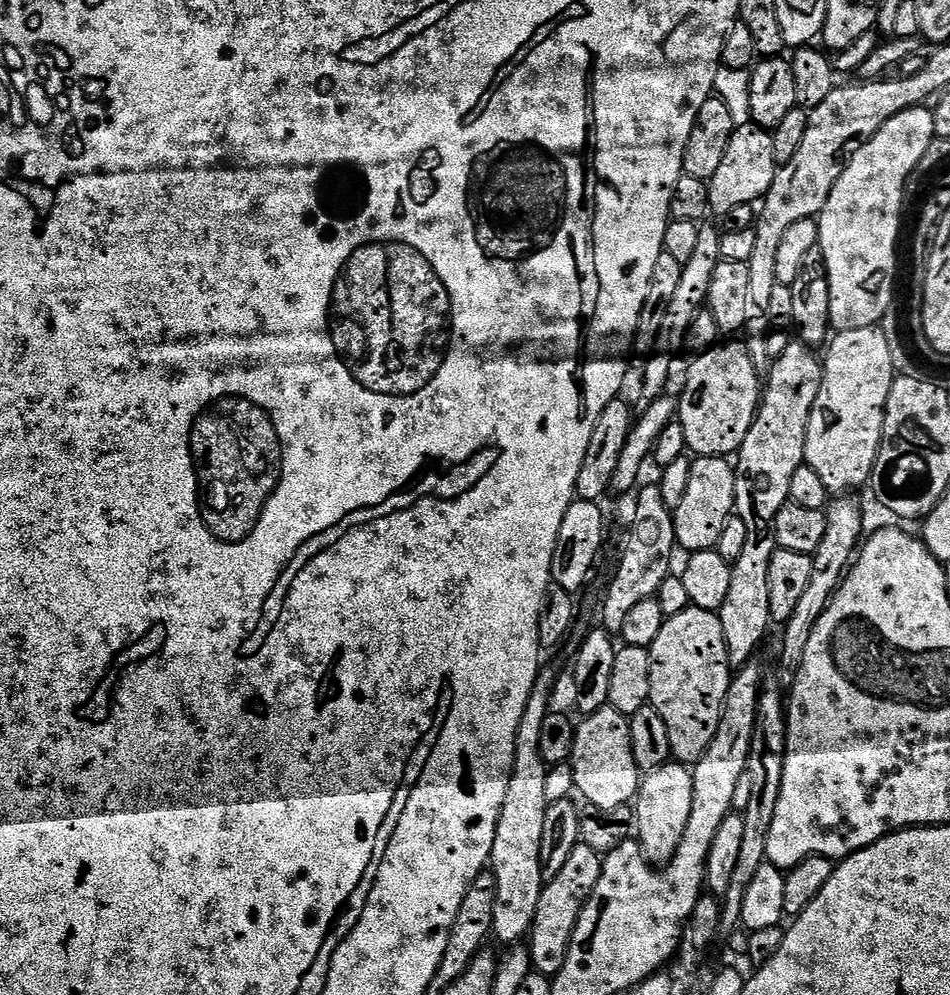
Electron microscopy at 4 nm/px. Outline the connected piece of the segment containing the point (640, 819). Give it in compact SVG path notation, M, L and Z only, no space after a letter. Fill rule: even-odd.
M669 762L658 766L658 770L643 773L640 789L636 791L634 801L634 811L636 814L635 835L638 837L638 843L644 851L645 858L653 866L669 864L682 842L682 836L686 834L686 822L690 822L690 810L694 806L692 773L693 769L689 765L679 762Z

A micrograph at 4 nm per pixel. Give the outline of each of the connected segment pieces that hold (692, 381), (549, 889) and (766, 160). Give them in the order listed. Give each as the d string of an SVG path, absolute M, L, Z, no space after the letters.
M744 342L717 343L693 360L684 380L684 393L678 396L678 423L686 434L687 451L696 456L731 457L739 453L760 407L761 377L756 377L758 370Z
M578 843L570 853L570 858L566 858L562 870L558 870L558 875L545 883L538 898L538 910L534 914L532 930L526 937L533 969L541 976L555 978L562 970L576 923L594 886L598 886L603 865L601 853L590 850L590 846Z
M754 123L736 129L736 133L730 138L730 146L726 146L718 174L714 174L714 178L708 181L710 209L715 215L717 212L717 217L728 216L730 210L735 210L737 206L755 205L763 201L776 177L777 164L772 135L769 129L760 128Z

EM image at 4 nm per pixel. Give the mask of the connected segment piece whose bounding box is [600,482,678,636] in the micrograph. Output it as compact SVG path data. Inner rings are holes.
M659 483L646 484L635 493L636 509L632 512L632 529L624 540L616 573L613 574L612 581L608 584L608 593L604 596L600 622L613 636L620 634L631 608L638 606L638 602L646 602L655 597L662 582L666 582L673 571L672 551L677 551L678 548L672 521L673 509L668 508L663 501Z

